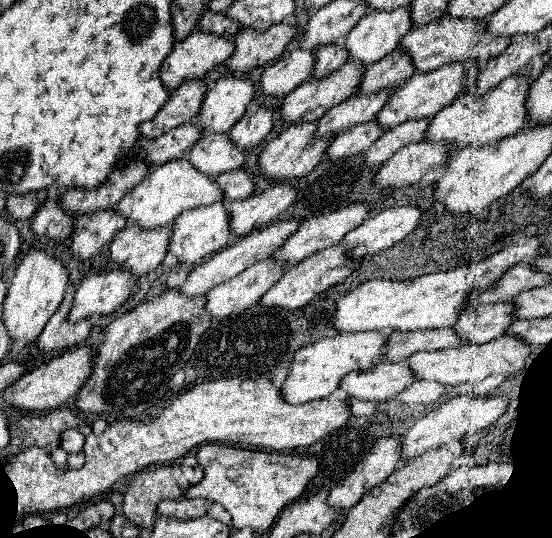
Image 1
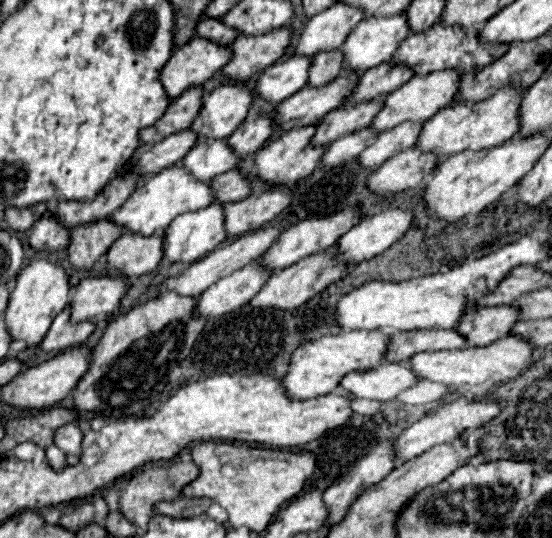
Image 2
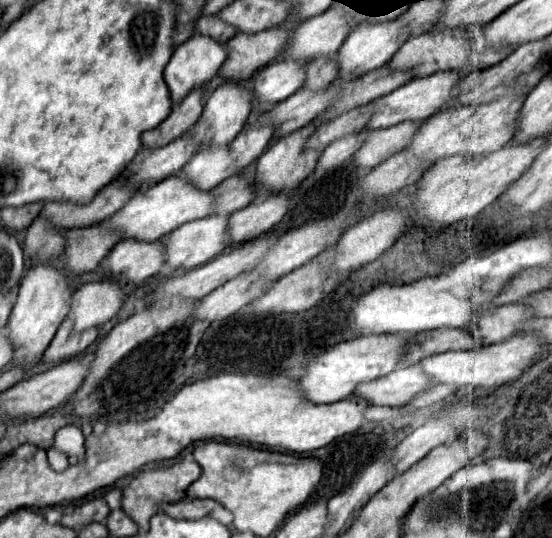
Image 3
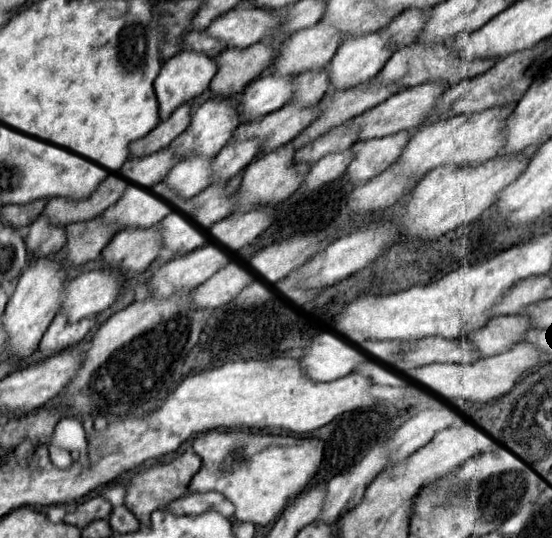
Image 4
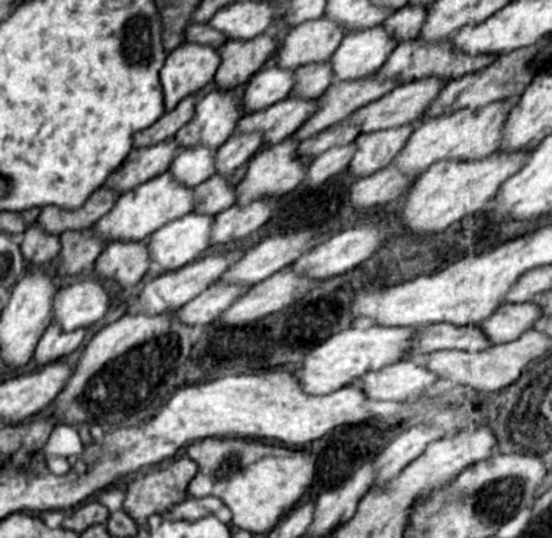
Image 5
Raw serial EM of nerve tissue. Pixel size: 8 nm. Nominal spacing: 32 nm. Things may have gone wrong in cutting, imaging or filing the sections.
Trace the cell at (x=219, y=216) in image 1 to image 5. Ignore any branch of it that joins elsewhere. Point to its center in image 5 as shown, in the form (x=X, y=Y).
(x=173, y=246)

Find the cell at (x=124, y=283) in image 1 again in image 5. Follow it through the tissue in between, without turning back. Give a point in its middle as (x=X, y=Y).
(x=77, y=307)

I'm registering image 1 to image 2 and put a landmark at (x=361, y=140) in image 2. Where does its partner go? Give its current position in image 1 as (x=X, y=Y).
(x=359, y=139)

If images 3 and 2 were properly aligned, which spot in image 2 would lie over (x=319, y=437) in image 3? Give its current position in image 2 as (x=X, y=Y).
(x=310, y=430)

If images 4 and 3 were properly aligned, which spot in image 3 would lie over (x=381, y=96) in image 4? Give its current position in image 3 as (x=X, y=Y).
(x=388, y=87)

